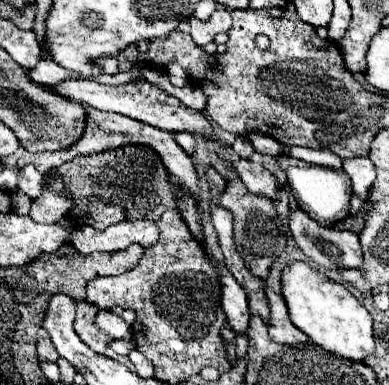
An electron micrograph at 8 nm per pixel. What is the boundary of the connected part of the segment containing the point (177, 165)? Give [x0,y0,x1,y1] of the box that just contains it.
[19,107,197,193]

